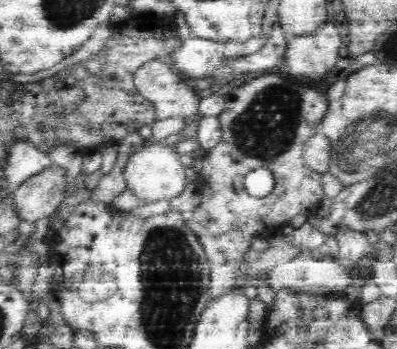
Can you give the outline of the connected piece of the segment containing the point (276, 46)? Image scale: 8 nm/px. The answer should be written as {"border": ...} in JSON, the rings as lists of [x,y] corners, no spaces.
{"border":[[[275,22],[272,32],[267,39],[268,42],[255,53],[229,58],[226,61],[228,67],[232,67],[234,75],[241,75],[249,71],[265,71],[277,69],[279,61],[285,59],[287,51],[287,39],[285,33]]]}

